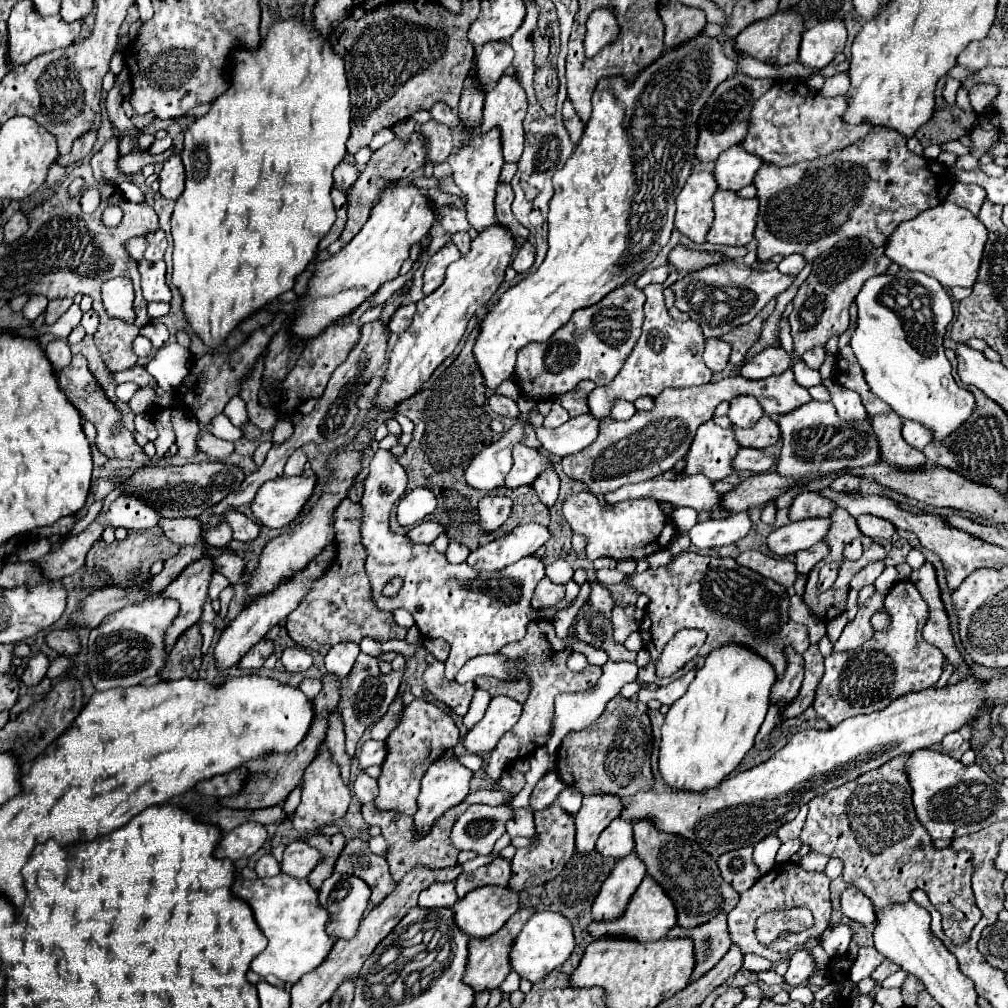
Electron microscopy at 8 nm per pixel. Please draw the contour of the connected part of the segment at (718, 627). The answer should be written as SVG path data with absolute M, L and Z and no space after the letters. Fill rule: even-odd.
M684 552L672 558L672 562L664 568L648 568L642 574L634 574L632 586L650 596L644 622L640 626L644 648L646 648L646 640L650 640L648 642L650 664L642 668L638 674L638 680L642 682L666 686L694 668L696 659L688 662L670 677L656 676L654 662L660 658L668 640L678 630L684 630L684 628L700 628L707 634L706 642L697 658L702 653L712 651L716 646L736 640L740 644L746 644L748 648L754 648L754 652L766 658L774 666L778 678L782 678L786 672L784 650L794 648L794 652L802 654L810 646L806 626L792 622L788 616L786 588L782 584L776 584L770 578L760 576L758 572L750 568L738 566L732 558L714 558L714 556L702 556L696 552ZM646 618L650 626L648 638L646 638Z

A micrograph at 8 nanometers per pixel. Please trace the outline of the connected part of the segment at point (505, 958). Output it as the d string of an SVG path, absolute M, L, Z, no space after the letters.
M522 906L496 934L488 936L488 938L472 938L470 940L470 956L468 956L468 970L466 970L464 982L468 986L472 986L474 992L498 988L506 980L506 976L512 972L510 948L514 944L514 938L518 936L518 932L524 928L524 924L530 920L532 914L536 914L536 910L532 906Z

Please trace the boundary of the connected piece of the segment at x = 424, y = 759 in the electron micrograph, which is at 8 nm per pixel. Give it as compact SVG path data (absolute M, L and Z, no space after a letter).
M412 700L398 716L398 726L390 732L386 738L386 750L388 756L382 764L382 774L378 778L380 792L374 800L376 808L380 810L396 810L408 816L414 816L418 810L418 792L420 782L426 774L426 770L450 748L454 748L460 742L458 728L444 710L436 708L436 704L426 700Z

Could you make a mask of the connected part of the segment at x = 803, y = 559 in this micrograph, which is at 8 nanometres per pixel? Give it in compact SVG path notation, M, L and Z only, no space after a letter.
M824 540L818 542L818 544L814 544L814 546L810 546L810 548L806 548L806 550L800 550L796 554L796 568L798 568L798 572L808 574L828 554L830 554L830 548L828 548L828 544Z

